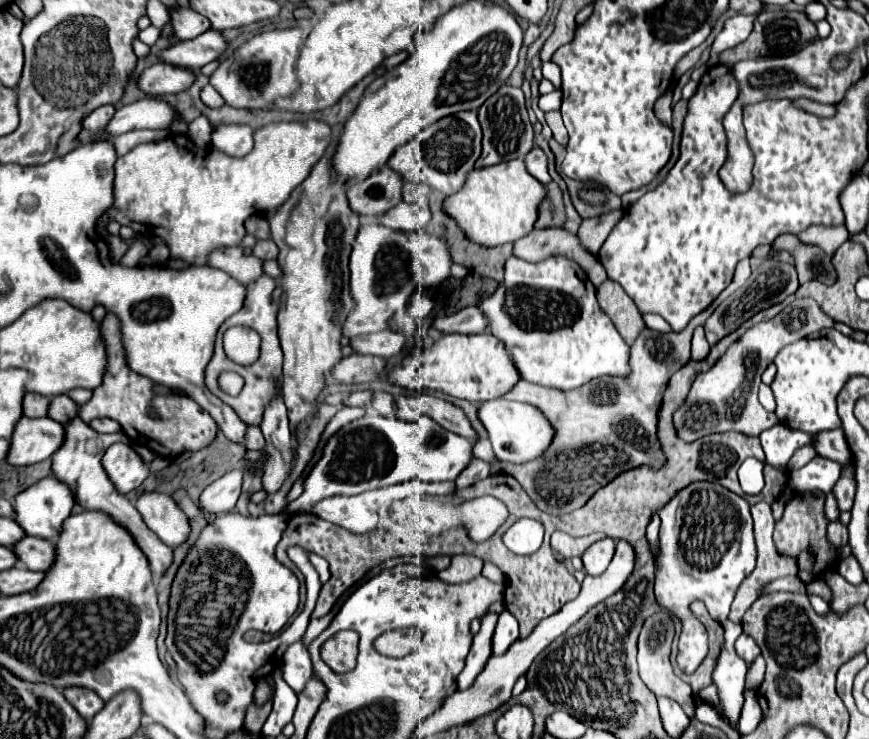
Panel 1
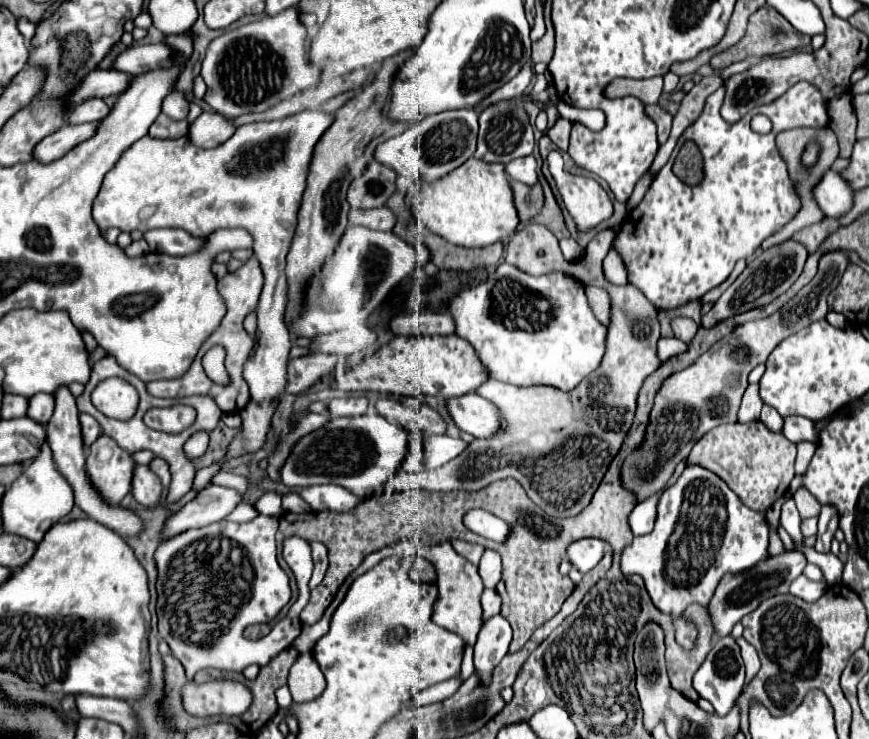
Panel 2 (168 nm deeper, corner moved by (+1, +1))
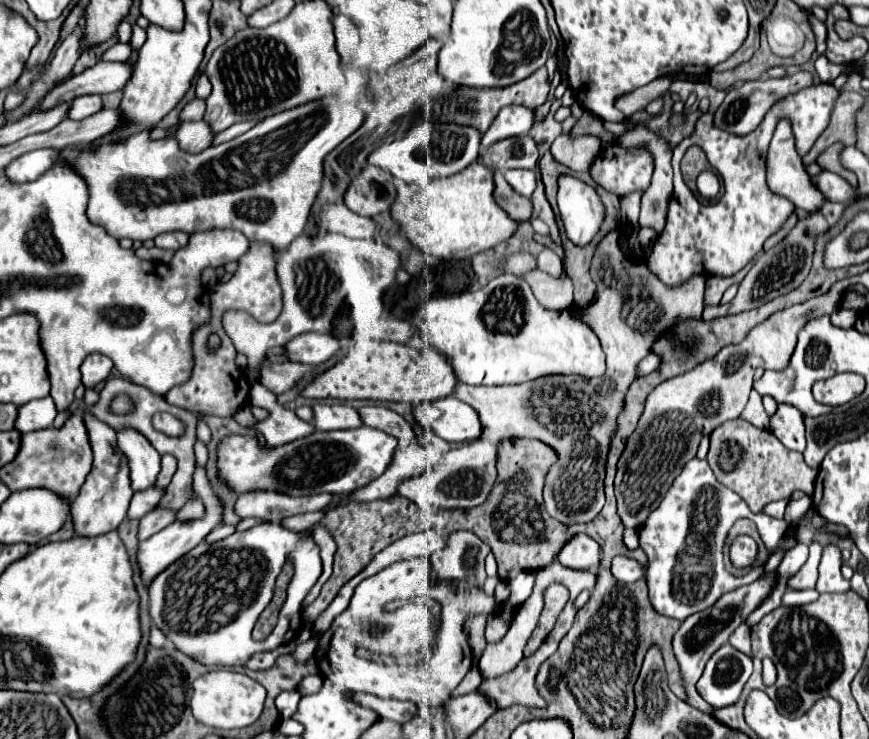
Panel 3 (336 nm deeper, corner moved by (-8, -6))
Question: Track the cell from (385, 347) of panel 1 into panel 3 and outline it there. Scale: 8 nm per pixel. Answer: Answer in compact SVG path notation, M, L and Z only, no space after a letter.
M301 334L299 338L293 338L285 350L291 362L323 364L341 350L341 342L331 334Z

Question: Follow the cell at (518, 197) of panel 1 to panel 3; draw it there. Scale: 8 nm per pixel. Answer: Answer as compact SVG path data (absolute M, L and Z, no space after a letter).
M473 162L467 170L449 178L437 178L429 184L405 184L395 178L397 200L391 208L391 216L403 228L407 240L421 248L425 254L443 260L473 258L479 252L507 242L519 228L495 200L493 170Z

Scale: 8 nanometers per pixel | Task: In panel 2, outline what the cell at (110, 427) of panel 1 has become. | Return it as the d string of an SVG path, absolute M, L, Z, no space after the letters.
M80 413L80 427L82 427L82 437L86 439L86 449L98 439L98 435L102 433L102 427L98 425L98 421L86 413Z

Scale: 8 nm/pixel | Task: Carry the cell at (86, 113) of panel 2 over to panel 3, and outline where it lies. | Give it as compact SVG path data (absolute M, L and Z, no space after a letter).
M83 96L83 98L75 98L73 104L71 104L71 110L69 110L69 118L71 120L85 120L97 112L103 110L103 102L101 102L101 96Z

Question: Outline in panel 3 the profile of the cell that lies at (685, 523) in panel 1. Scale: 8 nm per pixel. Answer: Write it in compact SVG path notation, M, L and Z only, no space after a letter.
M693 458L683 468L683 474L675 478L659 508L649 514L647 522L639 530L639 546L647 554L647 566L641 566L633 558L617 556L611 566L613 576L619 582L645 578L653 608L663 616L682 622L691 614L713 606L725 592L747 584L747 580L757 580L763 574L763 564L755 566L745 576L733 576L725 570L723 546L737 518L749 518L757 524L759 536L769 552L777 548L781 536L789 528L785 520L777 520L767 514L753 514L749 506L739 498L739 494L735 494L715 478L705 460Z

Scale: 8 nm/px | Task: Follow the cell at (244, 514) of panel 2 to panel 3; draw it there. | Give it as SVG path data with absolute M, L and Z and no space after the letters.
M221 524L213 529L205 538L205 542L217 542L232 535L236 530L236 526Z

